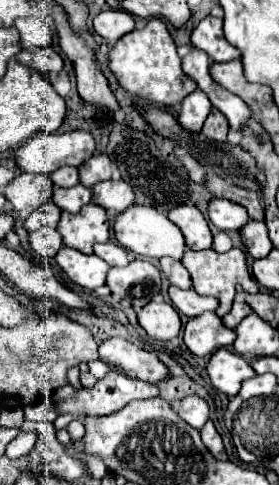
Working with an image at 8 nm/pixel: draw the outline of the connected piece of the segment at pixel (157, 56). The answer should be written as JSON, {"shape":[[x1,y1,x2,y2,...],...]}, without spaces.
{"shape":[[152,18,144,28,136,28,122,36,108,54,108,68,118,78,118,84,138,102,152,106,174,106,180,104,198,86,188,78,180,66,176,44,160,18]]}

